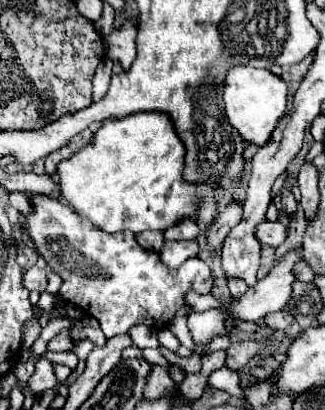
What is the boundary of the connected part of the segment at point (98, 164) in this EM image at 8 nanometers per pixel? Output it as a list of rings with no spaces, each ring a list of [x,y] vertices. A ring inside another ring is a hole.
[[[144,111],[124,119],[106,121],[94,133],[94,139],[88,147],[80,149],[68,161],[58,165],[60,197],[64,197],[80,217],[90,219],[98,229],[108,233],[126,229],[132,233],[142,233],[148,229],[166,231],[182,219],[194,219],[198,211],[198,183],[184,179],[184,155],[186,147],[166,113]]]

